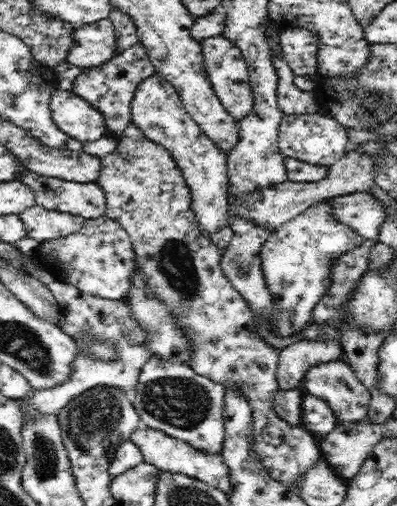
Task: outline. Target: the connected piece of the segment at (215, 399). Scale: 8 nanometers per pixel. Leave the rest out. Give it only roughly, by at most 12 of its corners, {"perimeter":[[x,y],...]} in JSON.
{"perimeter":[[151,356],[134,384],[140,424],[221,454],[227,392]]}

